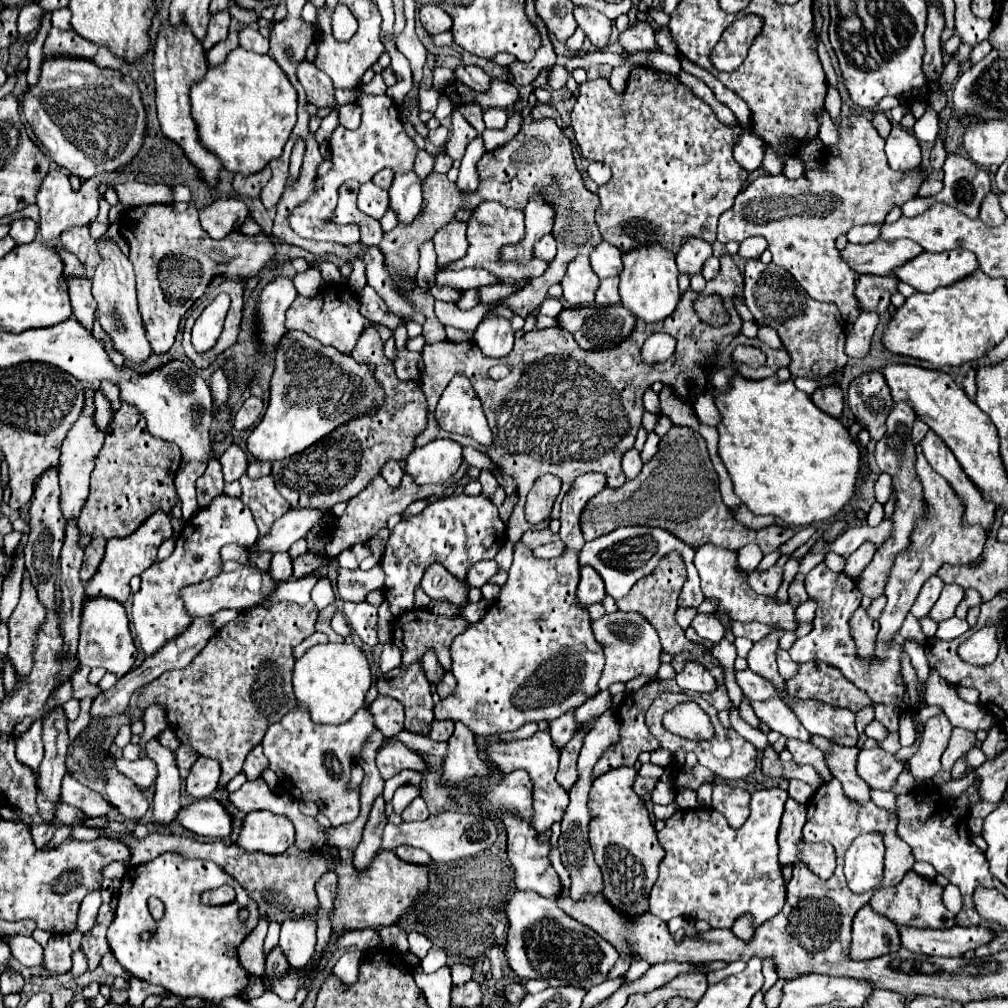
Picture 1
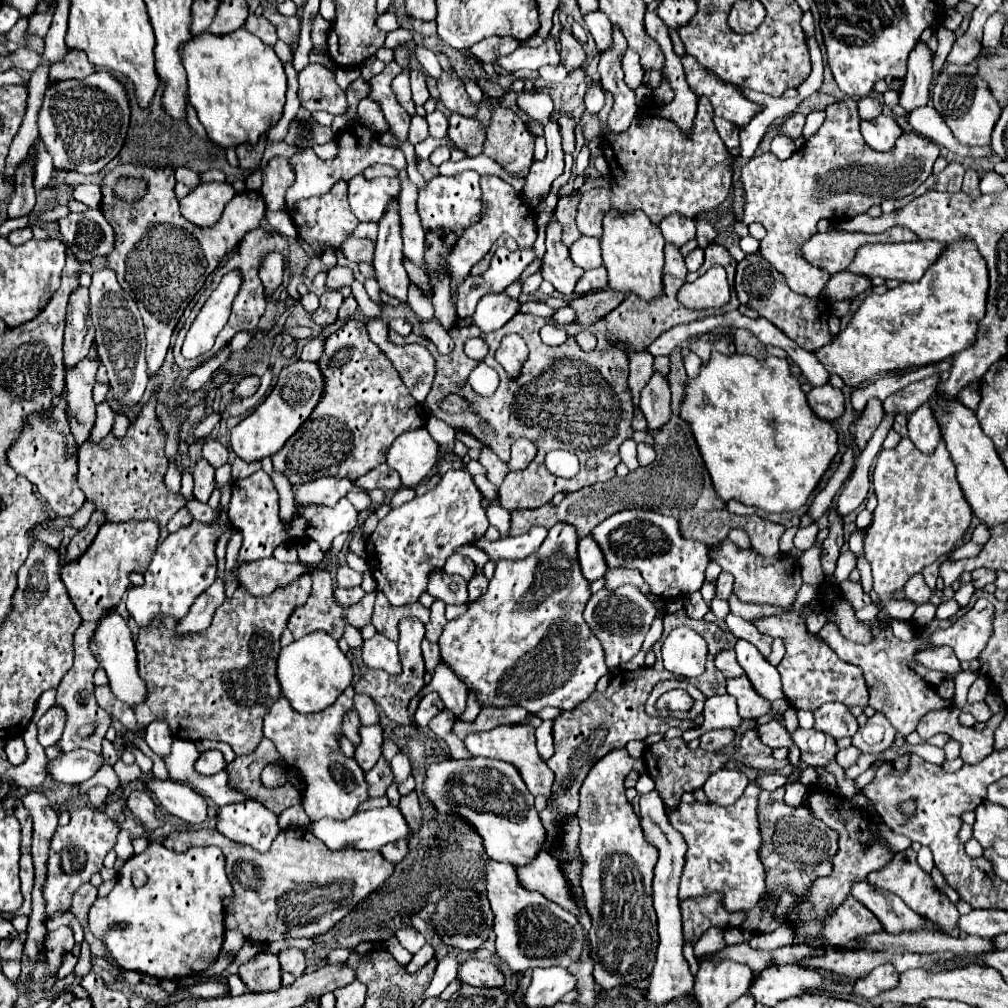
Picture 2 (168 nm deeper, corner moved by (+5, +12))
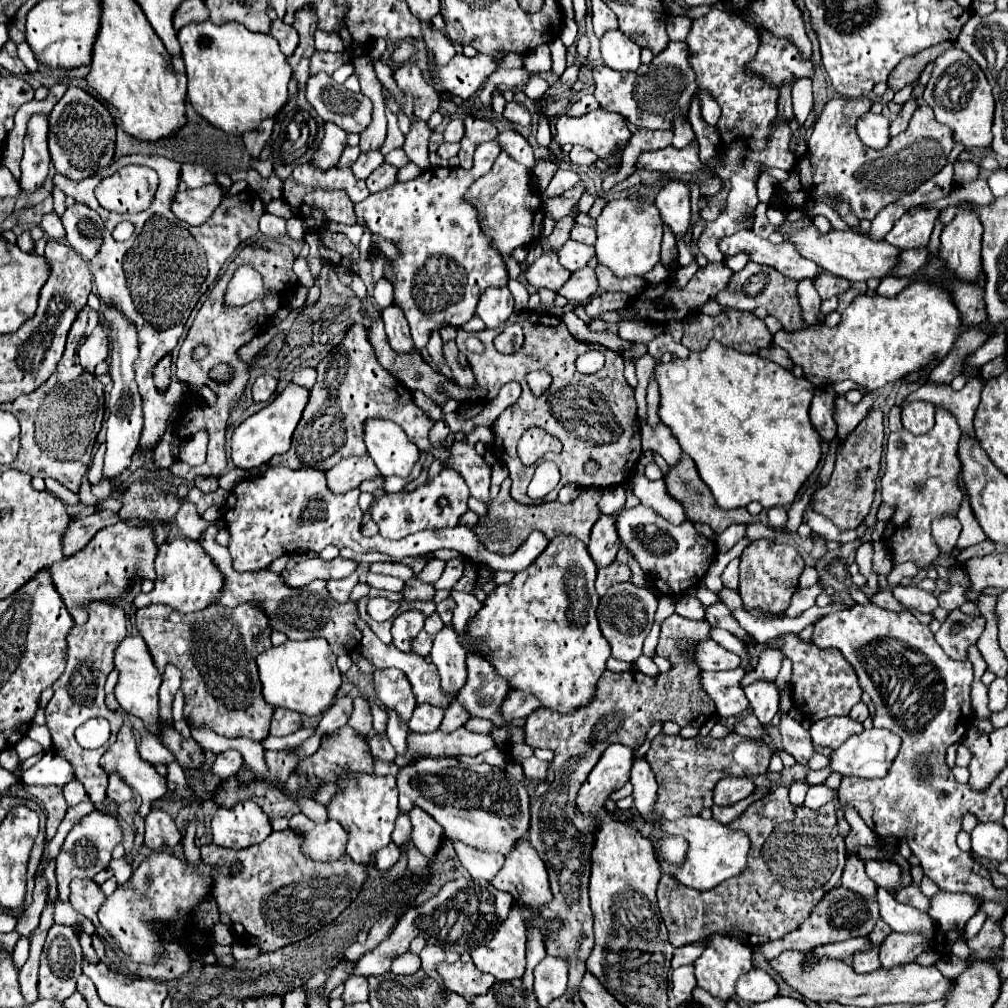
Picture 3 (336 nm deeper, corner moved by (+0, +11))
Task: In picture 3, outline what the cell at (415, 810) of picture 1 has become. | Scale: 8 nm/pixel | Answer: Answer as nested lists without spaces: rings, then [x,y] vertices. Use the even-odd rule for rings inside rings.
[[[419,807],[411,809],[409,815],[411,815],[411,823],[413,823],[413,845],[425,857],[433,857],[435,849],[439,847],[439,841],[443,837],[443,829],[439,829],[439,823]]]

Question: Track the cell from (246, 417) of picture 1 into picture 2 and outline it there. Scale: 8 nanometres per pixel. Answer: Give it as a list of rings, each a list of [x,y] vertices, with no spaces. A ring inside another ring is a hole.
[[[246,376],[246,378],[242,378],[242,380],[236,384],[234,394],[236,394],[238,398],[248,398],[248,396],[252,396],[252,394],[258,390],[258,386],[260,386],[260,378],[258,378],[258,376]]]

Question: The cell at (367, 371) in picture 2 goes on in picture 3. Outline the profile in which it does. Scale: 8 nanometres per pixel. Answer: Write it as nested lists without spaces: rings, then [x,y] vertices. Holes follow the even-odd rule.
[[[355,323],[347,329],[343,341],[319,361],[317,383],[311,389],[307,409],[303,411],[303,417],[293,433],[291,449],[279,457],[273,457],[269,465],[283,465],[287,469],[315,469],[325,473],[345,457],[365,457],[367,447],[363,441],[363,427],[367,419],[393,421],[415,445],[419,445],[419,449],[431,449],[427,435],[433,421],[415,405],[413,393],[377,361],[365,325]]]

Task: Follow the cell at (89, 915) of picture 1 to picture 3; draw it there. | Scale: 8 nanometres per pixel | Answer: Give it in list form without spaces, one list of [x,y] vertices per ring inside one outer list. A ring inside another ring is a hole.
[[[53,925],[47,933],[43,953],[41,953],[41,969],[39,969],[39,997],[53,999],[65,1003],[65,999],[75,993],[75,983],[81,975],[81,947],[75,931],[67,925]]]

